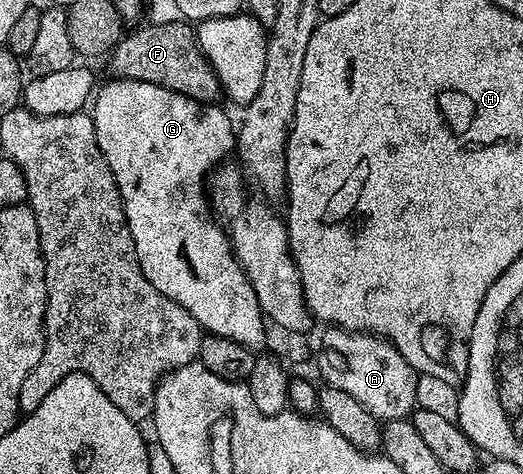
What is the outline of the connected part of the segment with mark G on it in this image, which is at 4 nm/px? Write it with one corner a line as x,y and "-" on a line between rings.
110,79
93,98
92,116
96,143
116,179
126,212
126,226
132,235
144,279
148,279
160,295
168,295
168,299
180,303
180,307
184,307
207,334
215,333
258,351
266,341
268,322
262,315
256,291
252,291
252,283
230,246
227,230
223,226
221,229
210,218
212,209
206,190
208,178
212,170
221,166
229,158
226,156
229,153
231,156
236,149
235,122
230,122
229,115
218,107
214,103
193,101
164,87
156,87
156,83

